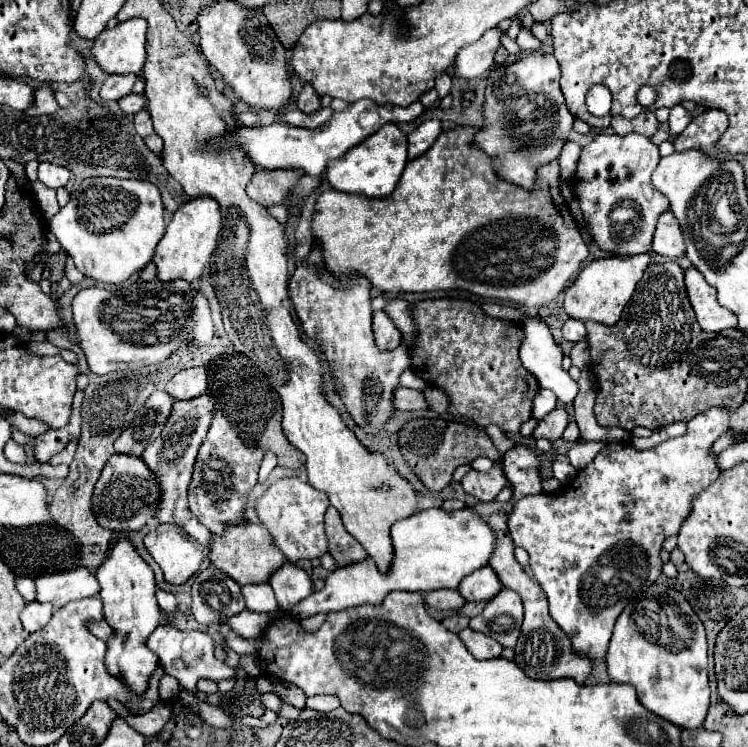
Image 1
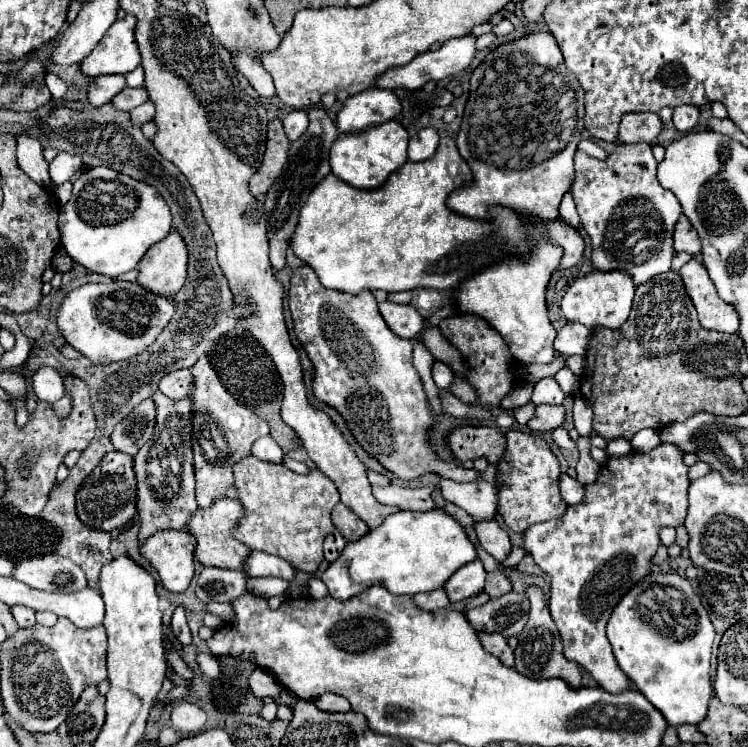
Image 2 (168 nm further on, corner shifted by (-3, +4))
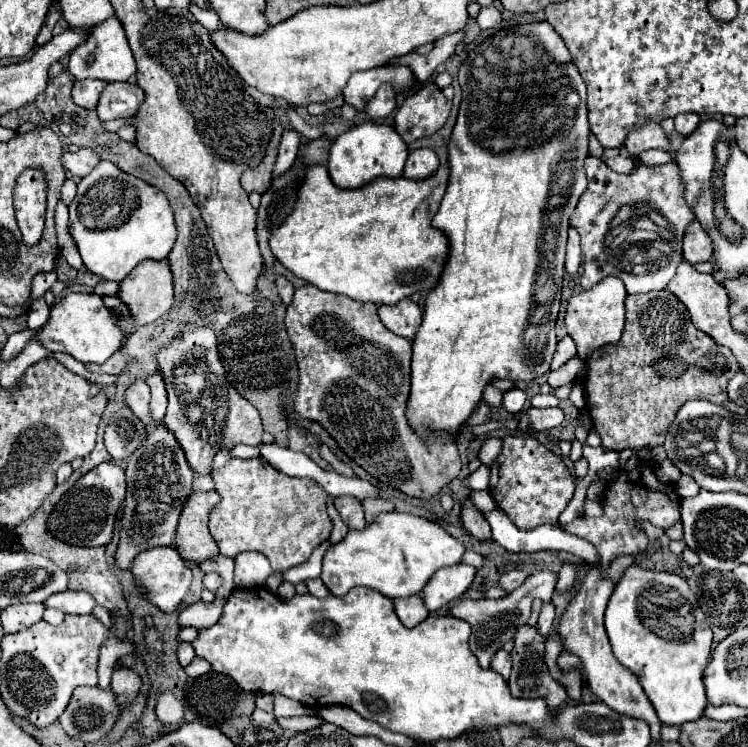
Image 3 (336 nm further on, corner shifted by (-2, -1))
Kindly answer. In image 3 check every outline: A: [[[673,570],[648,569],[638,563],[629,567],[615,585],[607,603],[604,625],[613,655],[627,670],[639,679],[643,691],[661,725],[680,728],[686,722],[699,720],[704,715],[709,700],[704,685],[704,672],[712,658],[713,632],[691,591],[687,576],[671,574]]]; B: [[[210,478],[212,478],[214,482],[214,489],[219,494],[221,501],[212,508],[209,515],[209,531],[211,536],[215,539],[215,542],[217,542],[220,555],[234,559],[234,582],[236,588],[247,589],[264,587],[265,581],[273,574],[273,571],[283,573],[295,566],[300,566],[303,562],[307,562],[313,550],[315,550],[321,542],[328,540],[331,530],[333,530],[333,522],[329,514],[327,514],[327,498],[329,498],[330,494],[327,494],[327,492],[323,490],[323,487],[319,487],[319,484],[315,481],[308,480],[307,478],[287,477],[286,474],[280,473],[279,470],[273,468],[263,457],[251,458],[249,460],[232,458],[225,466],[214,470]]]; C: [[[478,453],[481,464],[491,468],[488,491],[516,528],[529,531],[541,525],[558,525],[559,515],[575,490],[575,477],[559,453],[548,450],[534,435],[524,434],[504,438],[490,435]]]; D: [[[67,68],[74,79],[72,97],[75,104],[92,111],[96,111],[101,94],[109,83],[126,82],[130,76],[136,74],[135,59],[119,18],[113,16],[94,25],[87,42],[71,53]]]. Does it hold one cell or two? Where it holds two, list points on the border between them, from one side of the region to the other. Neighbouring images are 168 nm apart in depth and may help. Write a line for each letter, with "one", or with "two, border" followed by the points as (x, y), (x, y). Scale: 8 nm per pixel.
A: one
B: two, border (233, 558), (242, 551), (258, 551), (267, 559), (269, 565), (274, 570)
C: two, border (502, 438), (501, 451), (490, 467)
D: two, border (74, 80), (96, 78), (109, 82)

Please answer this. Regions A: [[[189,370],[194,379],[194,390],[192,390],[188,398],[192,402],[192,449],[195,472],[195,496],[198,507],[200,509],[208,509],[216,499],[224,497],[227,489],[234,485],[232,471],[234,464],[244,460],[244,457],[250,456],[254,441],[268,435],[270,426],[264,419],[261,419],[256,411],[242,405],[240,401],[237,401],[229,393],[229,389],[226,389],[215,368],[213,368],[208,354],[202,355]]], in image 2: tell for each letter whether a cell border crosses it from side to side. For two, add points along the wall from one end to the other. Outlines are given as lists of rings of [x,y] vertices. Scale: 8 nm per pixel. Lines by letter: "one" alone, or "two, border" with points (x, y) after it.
A: one

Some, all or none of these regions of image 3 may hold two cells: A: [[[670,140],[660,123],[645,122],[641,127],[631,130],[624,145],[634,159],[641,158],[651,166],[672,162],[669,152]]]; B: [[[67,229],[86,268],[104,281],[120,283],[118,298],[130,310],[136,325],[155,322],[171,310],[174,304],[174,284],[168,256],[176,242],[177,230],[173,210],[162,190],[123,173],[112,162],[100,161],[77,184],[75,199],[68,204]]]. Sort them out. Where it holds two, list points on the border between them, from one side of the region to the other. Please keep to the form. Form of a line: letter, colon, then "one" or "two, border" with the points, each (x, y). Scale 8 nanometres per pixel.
A: two, border (668, 151), (660, 148), (647, 149), (641, 157)
B: two, border (167, 258), (143, 259), (120, 283)

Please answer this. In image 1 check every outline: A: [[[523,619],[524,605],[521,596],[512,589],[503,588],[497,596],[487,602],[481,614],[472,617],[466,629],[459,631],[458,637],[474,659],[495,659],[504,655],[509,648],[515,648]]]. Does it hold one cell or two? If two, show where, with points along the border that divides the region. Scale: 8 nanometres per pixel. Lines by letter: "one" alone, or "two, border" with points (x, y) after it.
A: two, border (468, 627), (491, 636), (505, 650)

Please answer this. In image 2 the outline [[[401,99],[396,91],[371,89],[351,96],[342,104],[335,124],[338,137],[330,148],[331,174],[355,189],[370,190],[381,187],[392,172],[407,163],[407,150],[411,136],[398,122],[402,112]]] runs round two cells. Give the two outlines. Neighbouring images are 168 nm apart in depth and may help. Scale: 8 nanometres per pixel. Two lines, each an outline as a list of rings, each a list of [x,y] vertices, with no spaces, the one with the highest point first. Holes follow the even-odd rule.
[[[375,86],[356,95],[351,94],[337,113],[337,132],[348,135],[349,132],[361,132],[365,128],[398,119],[402,112],[400,102],[396,91],[377,89]]]
[[[398,119],[385,121],[363,129],[361,132],[339,134],[330,148],[329,163],[331,174],[355,189],[370,190],[381,187],[392,172],[407,163],[407,150],[411,136]]]

